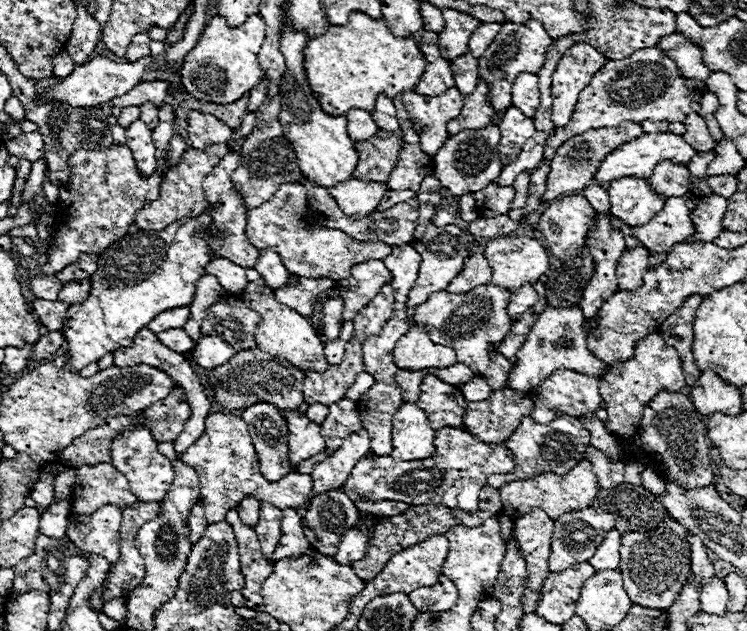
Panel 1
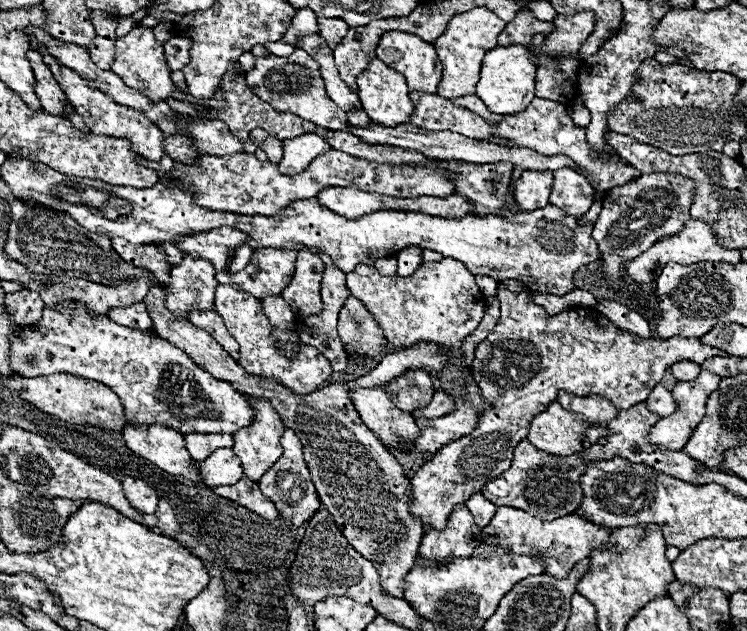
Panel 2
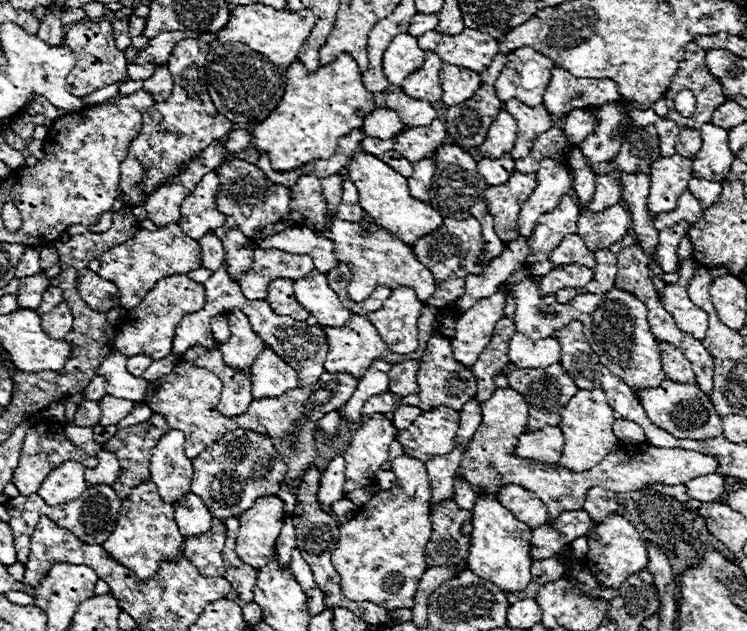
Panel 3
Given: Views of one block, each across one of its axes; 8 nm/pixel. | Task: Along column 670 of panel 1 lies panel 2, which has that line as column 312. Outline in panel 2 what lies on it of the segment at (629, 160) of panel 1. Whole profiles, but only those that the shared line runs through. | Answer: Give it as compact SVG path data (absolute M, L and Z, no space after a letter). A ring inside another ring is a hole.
M302 134L292 140L284 140L282 150L284 150L284 156L282 156L278 168L280 168L280 172L294 176L294 174L306 170L308 164L314 158L318 158L322 152L328 152L330 144L326 144L320 136Z

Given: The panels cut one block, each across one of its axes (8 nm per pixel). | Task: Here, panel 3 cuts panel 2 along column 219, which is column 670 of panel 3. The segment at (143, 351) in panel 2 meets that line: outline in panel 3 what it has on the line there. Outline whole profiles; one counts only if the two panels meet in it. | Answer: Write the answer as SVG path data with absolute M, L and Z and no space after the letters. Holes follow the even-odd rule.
M666 378L658 388L644 388L636 394L650 422L670 432L672 436L690 436L690 440L706 440L706 436L720 436L724 432L722 420L714 410L710 396L704 394L696 384L678 384Z

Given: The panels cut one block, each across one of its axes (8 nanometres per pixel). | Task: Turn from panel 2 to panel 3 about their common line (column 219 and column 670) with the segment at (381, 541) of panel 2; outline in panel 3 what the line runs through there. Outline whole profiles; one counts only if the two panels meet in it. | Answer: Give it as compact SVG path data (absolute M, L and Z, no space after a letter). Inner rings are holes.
M658 342L658 348L660 348L666 378L670 378L674 382L696 384L692 364L682 356L682 352L678 352L678 348L674 348L672 344L662 344L662 342Z

